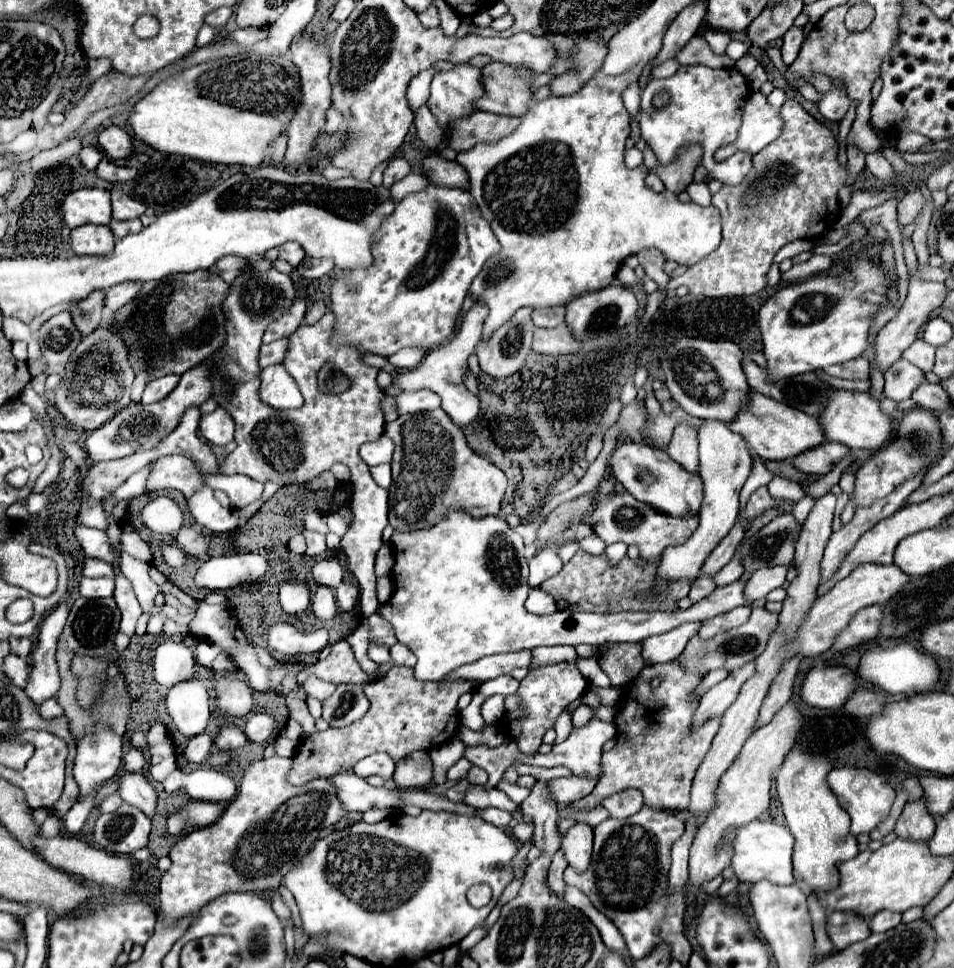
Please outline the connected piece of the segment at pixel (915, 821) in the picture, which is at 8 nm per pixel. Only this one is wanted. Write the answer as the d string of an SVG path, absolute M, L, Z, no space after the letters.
M923 799L907 803L895 825L895 833L907 841L929 841L933 831L935 831L935 819L927 813Z

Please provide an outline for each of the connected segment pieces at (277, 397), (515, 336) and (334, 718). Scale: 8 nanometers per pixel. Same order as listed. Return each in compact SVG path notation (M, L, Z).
M271 365L261 371L259 397L265 405L281 411L297 409L303 405L301 391L283 365Z
M521 307L507 323L503 323L493 335L479 343L479 365L493 379L503 379L517 373L527 353L531 351L531 339L535 325L531 323L533 307Z
M339 685L331 697L323 701L323 719L331 727L347 727L361 719L369 709L361 685Z

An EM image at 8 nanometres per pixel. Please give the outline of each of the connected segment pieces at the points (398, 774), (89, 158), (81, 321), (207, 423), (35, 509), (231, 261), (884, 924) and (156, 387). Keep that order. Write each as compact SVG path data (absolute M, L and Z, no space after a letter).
M413 751L395 767L393 781L399 789L423 789L433 779L433 761L427 751Z
M85 147L85 149L81 149L79 159L81 159L81 163L83 163L89 171L95 171L95 167L99 165L99 161L103 159L103 153L101 153L97 147Z
M95 291L93 295L89 295L87 299L79 301L77 305L73 305L69 309L73 323L79 329L81 337L89 335L91 331L95 331L95 327L99 327L101 309L103 309L103 295L105 295L105 291Z
M217 407L213 413L201 417L201 421L199 421L199 431L201 431L203 437L205 437L207 441L211 441L213 445L227 445L229 441L233 441L235 423L233 423L231 415L227 415L225 409Z
M31 493L27 497L27 509L31 515L37 515L41 509L45 509L47 503L49 503L49 499L43 493Z
M223 257L223 259L219 259L219 263L215 263L215 267L209 267L209 273L219 275L227 283L233 283L243 267L245 267L245 259Z
M879 911L879 913L869 921L869 929L871 929L871 933L883 933L883 931L889 931L889 929L897 927L899 923L901 923L901 913Z
M165 375L161 379L155 379L151 381L147 387L145 387L145 393L143 393L143 403L155 403L155 401L161 401L165 399L179 383L179 375Z

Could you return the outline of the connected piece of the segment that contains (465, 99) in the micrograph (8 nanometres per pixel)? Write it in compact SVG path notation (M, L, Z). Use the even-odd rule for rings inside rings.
M465 63L433 77L431 99L427 101L427 107L443 131L449 127L449 123L475 111L475 101L485 95L481 75L481 69Z

